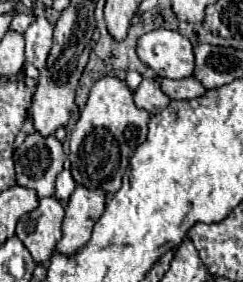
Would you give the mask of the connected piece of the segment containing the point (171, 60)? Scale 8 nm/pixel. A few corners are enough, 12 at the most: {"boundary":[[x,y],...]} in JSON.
{"boundary":[[171,29],[137,41],[159,77],[193,75],[193,45]]}

